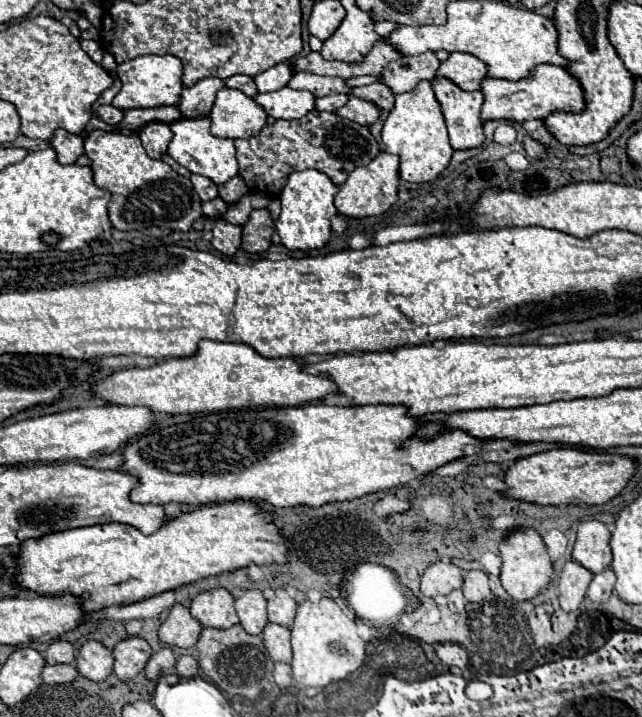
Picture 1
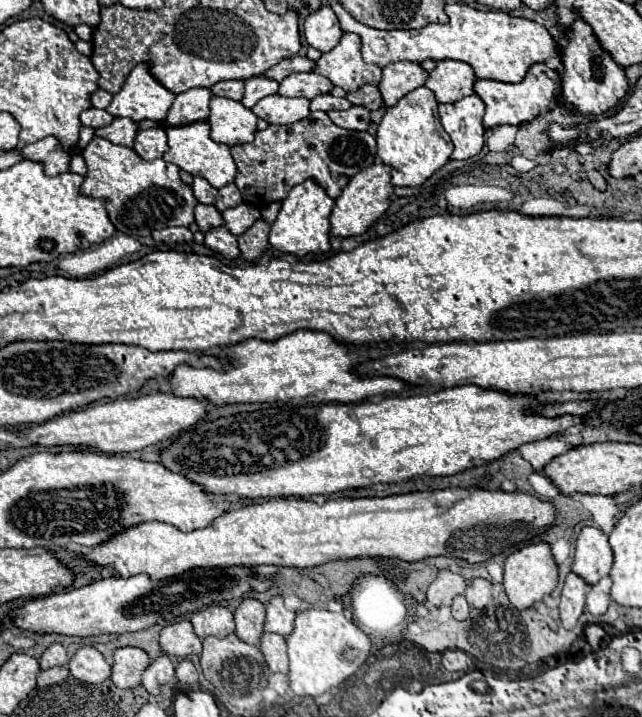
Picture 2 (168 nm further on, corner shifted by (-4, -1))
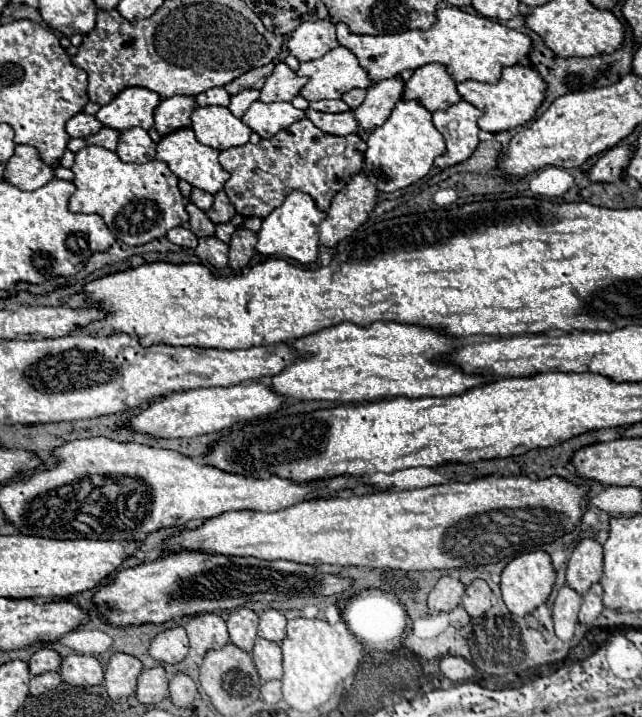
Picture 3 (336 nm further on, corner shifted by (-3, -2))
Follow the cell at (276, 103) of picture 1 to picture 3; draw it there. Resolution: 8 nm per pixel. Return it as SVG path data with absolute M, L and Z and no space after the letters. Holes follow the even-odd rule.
M255 101L241 121L257 133L261 139L271 139L277 135L277 131L287 129L289 125L301 121L305 113L301 109L295 109L291 103L261 103Z

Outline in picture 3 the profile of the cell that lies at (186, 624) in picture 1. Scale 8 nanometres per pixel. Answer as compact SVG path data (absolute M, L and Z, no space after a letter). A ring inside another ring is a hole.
M183 627L157 633L149 647L149 655L159 663L179 663L189 653L189 639Z

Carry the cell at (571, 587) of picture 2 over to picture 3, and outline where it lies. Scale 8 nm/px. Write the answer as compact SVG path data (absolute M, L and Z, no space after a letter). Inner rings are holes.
M561 587L555 603L553 603L553 623L555 623L555 633L561 641L571 641L575 627L577 627L577 613L581 607L581 595L573 591L571 587Z

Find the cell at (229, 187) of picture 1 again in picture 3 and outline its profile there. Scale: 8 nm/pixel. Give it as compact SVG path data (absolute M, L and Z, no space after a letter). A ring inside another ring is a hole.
M219 191L219 193L215 195L213 207L207 211L207 215L209 215L209 219L217 225L217 223L229 223L229 221L237 215L237 211L235 211L235 207L229 203L227 195L225 195L223 191Z

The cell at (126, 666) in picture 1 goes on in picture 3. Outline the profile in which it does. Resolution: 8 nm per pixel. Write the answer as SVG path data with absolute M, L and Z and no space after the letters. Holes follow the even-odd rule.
M113 653L105 671L105 689L113 701L125 701L135 693L143 665L127 653Z

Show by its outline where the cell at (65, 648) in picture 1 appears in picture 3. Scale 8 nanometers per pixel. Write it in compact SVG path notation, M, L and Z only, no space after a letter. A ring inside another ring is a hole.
M41 647L29 659L29 673L31 675L41 675L47 671L59 671L59 667L61 667L61 657L57 651L53 651L49 647Z

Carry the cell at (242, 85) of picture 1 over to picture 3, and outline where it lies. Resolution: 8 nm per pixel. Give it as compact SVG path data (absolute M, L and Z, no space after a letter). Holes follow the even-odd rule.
M213 87L209 91L203 91L195 97L195 103L199 107L209 107L209 105L219 105L219 107L227 107L229 105L231 95L223 89L223 87Z

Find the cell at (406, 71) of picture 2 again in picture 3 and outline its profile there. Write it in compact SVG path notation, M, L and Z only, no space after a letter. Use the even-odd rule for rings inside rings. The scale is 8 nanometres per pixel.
M397 77L383 79L379 83L375 83L375 87L367 89L367 97L361 103L361 107L353 109L353 117L357 121L359 135L371 133L373 129L381 127L387 121L387 117L391 115L395 103L401 99L401 95L403 95L403 81L399 81Z

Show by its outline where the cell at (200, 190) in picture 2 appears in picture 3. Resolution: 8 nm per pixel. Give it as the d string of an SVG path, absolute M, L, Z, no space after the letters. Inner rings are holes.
M193 189L191 191L191 197L189 197L201 211L207 211L207 209L211 209L211 205L213 205L213 195L209 195L209 193L205 193L205 191L201 191L201 189Z

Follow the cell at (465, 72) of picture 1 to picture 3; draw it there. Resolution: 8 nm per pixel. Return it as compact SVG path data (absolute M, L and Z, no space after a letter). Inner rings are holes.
M437 63L415 69L411 79L405 81L401 99L419 101L431 113L449 109L451 105L461 101L455 81L449 77L447 69Z

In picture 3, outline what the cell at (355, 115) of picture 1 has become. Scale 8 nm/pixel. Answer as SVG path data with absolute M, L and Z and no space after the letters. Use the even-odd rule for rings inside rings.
M307 109L305 117L317 129L321 129L327 135L351 135L351 133L357 133L357 123L355 123L351 111L345 111L345 113L321 113L321 111Z

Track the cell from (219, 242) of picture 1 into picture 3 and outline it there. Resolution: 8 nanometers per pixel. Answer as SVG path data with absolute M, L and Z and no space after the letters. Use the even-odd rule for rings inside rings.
M201 237L195 249L195 255L205 265L211 265L215 269L223 269L227 265L227 253L229 253L229 245L217 237Z

